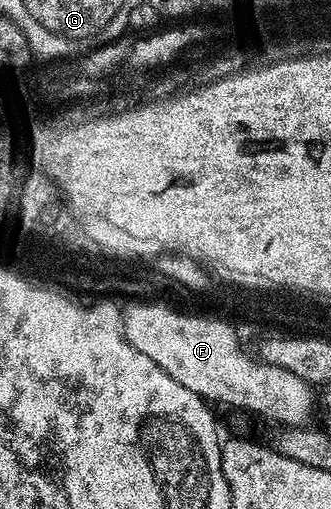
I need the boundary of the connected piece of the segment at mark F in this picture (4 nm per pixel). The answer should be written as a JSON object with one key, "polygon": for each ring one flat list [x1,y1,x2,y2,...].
{"polygon":[[131,303,123,309,125,340,151,363,159,363,175,383,183,383,187,391,205,398,206,402,218,401,233,409,246,409,258,413,269,421,278,421,281,427,305,427,313,413,314,386,308,381,291,375,291,371,267,365,248,357,237,346,237,337,225,321,217,317,196,317,193,313,180,313,157,303]]}

